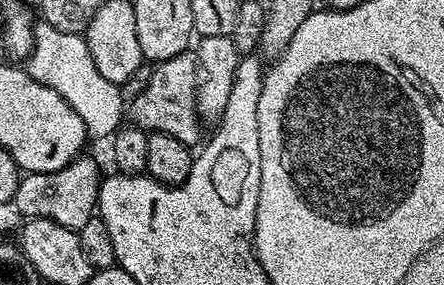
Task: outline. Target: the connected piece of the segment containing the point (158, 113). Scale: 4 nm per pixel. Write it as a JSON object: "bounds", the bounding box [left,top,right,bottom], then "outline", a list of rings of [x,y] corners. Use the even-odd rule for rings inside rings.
{"bounds":[130,51,202,147],"outline":[[[185,51],[174,55],[174,59],[159,62],[152,70],[146,91],[142,91],[142,95],[130,102],[131,124],[137,129],[174,135],[174,139],[189,147],[199,146],[202,118],[196,109],[197,84],[198,62],[195,52]]]}

